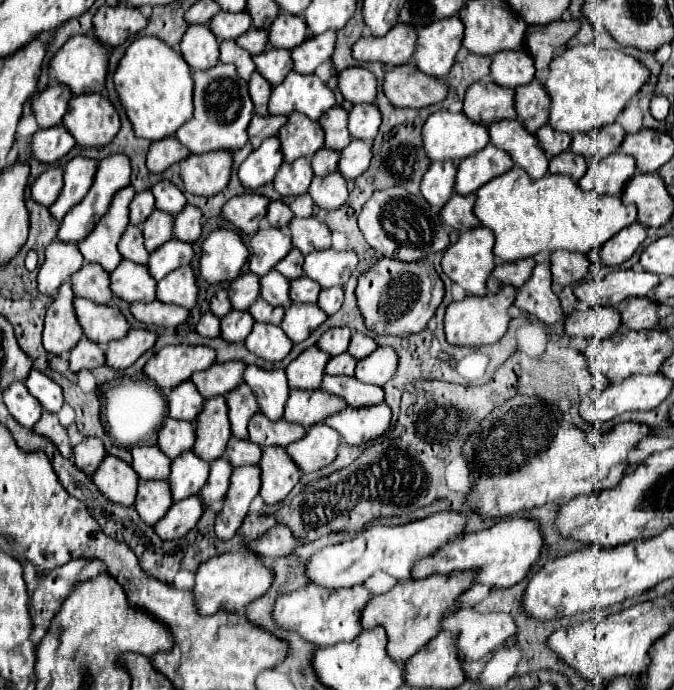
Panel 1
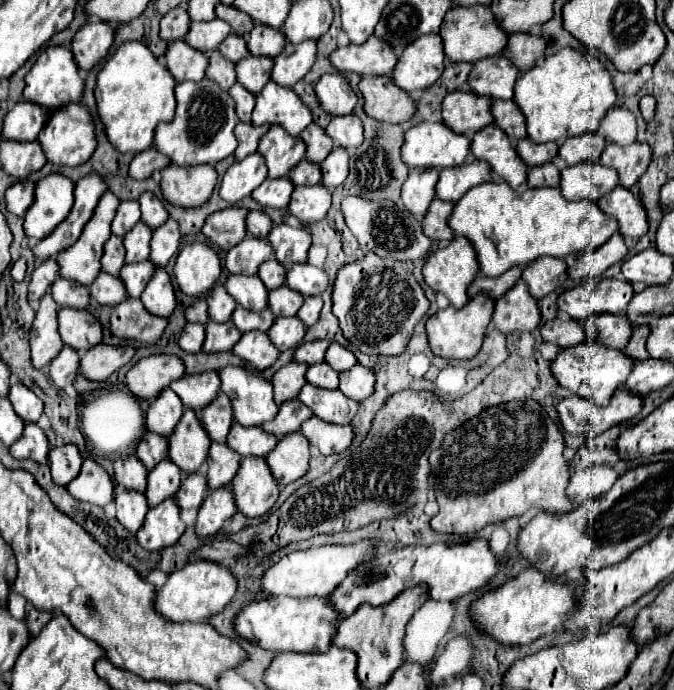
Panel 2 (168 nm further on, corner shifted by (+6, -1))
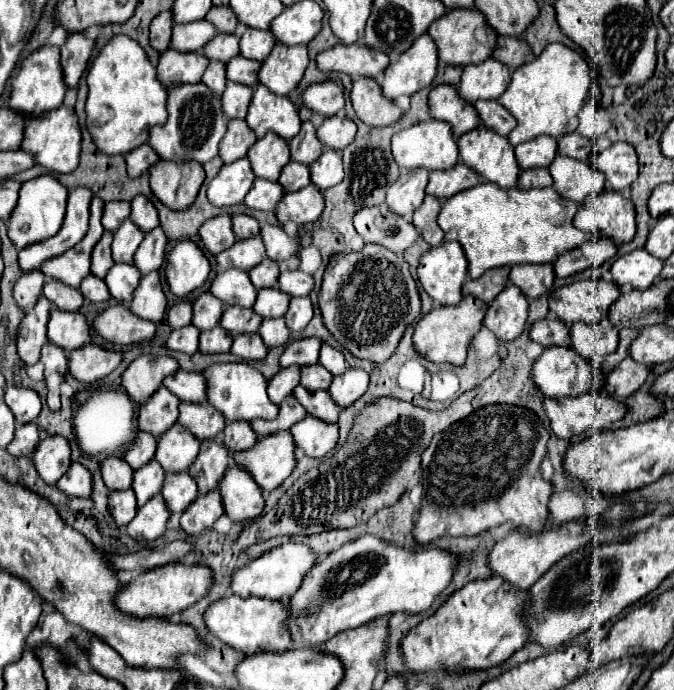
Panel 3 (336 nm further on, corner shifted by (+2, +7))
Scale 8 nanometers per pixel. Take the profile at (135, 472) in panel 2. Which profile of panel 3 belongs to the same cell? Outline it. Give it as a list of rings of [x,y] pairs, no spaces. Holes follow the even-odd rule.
[[[110,456],[102,462],[102,478],[110,490],[128,490],[132,486],[134,468],[128,468],[124,458]]]

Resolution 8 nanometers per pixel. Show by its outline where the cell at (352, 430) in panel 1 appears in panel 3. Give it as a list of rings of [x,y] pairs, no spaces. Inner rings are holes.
[[[306,416],[302,422],[294,424],[290,432],[294,434],[296,446],[312,458],[322,458],[334,450],[340,436],[338,424],[324,424],[324,420],[316,420],[312,416]]]

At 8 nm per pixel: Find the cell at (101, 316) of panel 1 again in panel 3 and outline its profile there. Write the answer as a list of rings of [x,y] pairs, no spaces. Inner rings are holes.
[[[52,308],[48,322],[48,340],[66,352],[82,348],[90,342],[90,324],[80,312],[60,312],[58,308]]]

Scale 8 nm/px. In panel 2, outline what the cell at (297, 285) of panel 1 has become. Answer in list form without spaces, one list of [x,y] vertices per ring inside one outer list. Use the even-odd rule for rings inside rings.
[[[276,288],[268,292],[268,308],[276,318],[280,316],[296,316],[300,306],[304,304],[304,296],[296,296],[290,288]]]

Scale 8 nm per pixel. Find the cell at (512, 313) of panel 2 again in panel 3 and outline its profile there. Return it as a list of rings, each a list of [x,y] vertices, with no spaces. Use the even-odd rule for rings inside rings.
[[[506,284],[506,288],[488,304],[484,326],[504,342],[514,340],[526,328],[528,308],[530,304],[524,300],[524,296],[520,296],[520,288]]]

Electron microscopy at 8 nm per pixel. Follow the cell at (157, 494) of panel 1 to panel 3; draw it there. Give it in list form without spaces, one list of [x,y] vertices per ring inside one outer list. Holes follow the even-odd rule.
[[[132,490],[110,492],[108,508],[110,508],[110,512],[112,512],[118,526],[128,526],[132,522],[132,516],[136,516],[136,512],[138,512],[136,494]]]

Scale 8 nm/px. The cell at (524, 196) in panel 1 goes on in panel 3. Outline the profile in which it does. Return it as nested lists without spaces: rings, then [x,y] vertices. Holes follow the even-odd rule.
[[[484,182],[484,184],[472,186],[464,192],[458,192],[452,198],[448,198],[442,204],[438,224],[444,232],[448,232],[450,228],[458,230],[458,242],[462,244],[464,254],[468,258],[468,274],[470,274],[470,278],[478,278],[490,268],[554,262],[560,254],[584,244],[586,232],[576,230],[576,226],[572,224],[576,212],[578,212],[578,204],[570,198],[564,198],[564,196],[560,198],[560,194],[552,186],[532,188],[532,190],[522,190],[522,188],[514,186],[510,190],[504,190],[504,188],[496,188],[496,184]]]

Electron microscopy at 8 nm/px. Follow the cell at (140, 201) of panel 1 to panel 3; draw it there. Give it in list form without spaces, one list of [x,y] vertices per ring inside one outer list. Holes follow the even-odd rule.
[[[116,202],[116,204],[106,204],[104,206],[104,228],[106,230],[116,230],[126,218],[130,218],[130,212],[132,212],[132,206],[130,202]]]

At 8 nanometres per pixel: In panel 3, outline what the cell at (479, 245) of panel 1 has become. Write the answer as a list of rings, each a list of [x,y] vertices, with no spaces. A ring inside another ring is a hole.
[[[456,240],[430,248],[420,258],[418,280],[422,288],[440,304],[458,304],[462,284],[468,278],[468,260]]]

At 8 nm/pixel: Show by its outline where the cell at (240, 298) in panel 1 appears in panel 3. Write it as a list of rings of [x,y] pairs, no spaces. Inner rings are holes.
[[[204,292],[194,300],[194,316],[192,324],[200,330],[208,330],[220,324],[220,316],[224,312],[224,304],[212,296],[212,292]]]

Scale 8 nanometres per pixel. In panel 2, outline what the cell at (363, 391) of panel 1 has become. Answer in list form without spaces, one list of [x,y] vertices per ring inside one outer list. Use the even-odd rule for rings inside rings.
[[[306,384],[300,390],[298,400],[306,404],[314,416],[320,416],[320,420],[330,424],[350,424],[358,408],[358,402],[344,398],[340,390],[322,390],[312,384]]]

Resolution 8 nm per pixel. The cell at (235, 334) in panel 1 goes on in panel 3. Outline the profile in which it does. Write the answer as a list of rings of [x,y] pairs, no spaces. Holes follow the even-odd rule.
[[[216,326],[210,332],[200,334],[200,352],[214,354],[214,352],[228,352],[232,346],[232,336],[224,332],[224,328]]]

